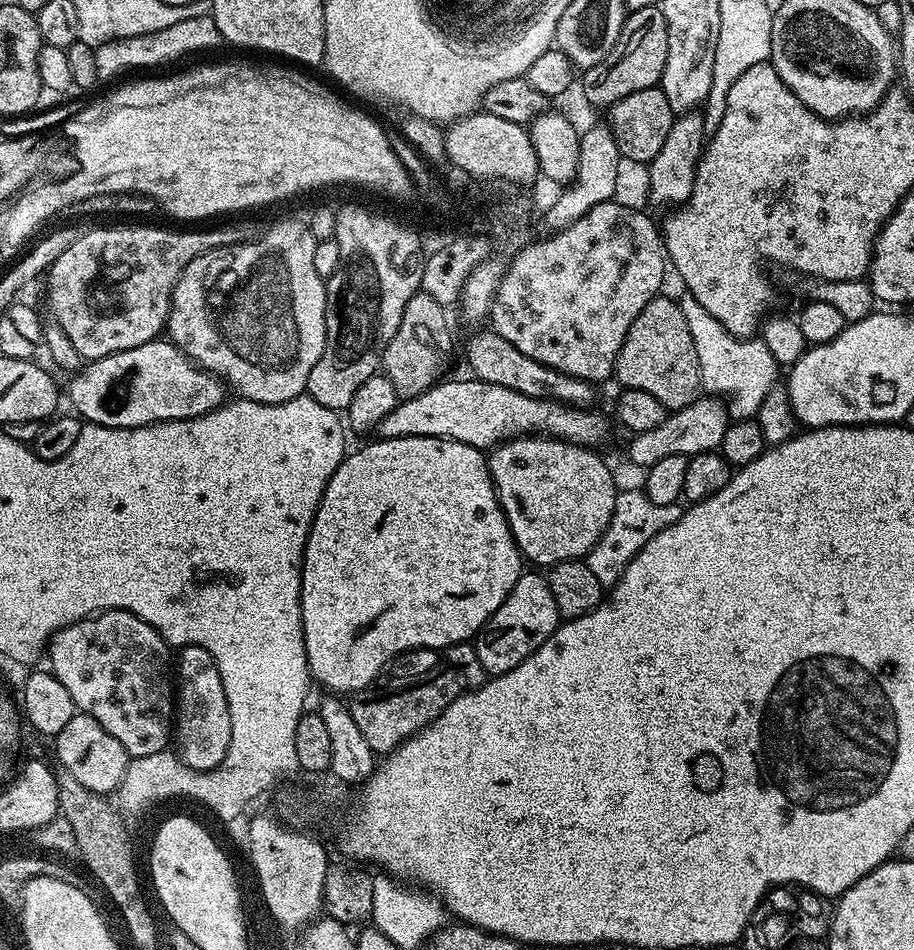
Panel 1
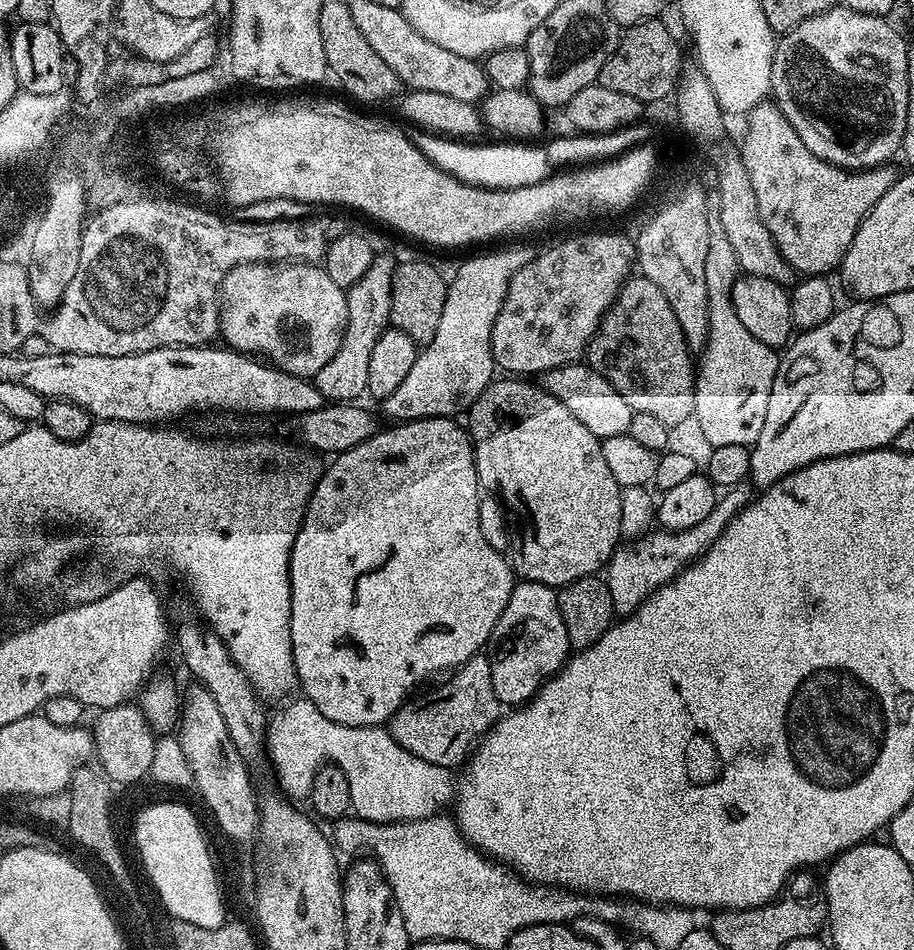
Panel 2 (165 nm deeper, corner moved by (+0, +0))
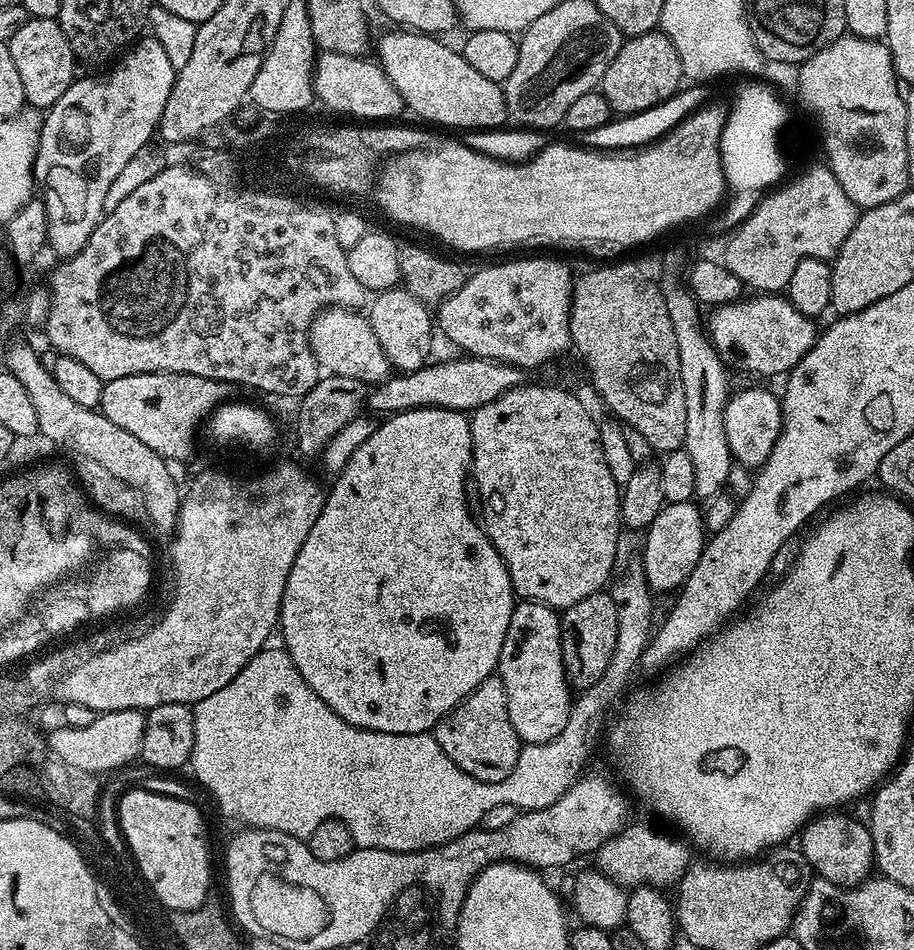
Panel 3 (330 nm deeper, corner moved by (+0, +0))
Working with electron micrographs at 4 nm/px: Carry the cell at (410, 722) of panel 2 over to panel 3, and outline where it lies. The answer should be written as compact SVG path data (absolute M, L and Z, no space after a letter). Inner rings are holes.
M496 674L487 676L453 712L447 712L436 724L434 735L454 766L482 782L502 782L514 770L522 747L510 723L510 710L506 710L506 690Z

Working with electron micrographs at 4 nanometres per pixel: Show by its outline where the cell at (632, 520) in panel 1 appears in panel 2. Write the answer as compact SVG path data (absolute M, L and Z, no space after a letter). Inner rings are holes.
M746 479L727 489L717 499L714 510L710 510L710 515L698 522L698 526L685 532L652 530L639 539L621 543L606 565L606 583L615 615L620 618L631 616L652 593L676 579L676 575L683 572L693 560L700 559L726 525L753 499L754 485L751 479Z

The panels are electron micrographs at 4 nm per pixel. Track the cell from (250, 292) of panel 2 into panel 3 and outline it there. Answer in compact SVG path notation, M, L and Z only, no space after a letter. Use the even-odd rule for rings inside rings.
M350 308L323 309L312 323L310 339L314 358L325 373L345 376L346 378L358 378L368 386L380 385L390 376L390 365L386 354L382 354L382 346L378 346L378 337L375 336L374 330L368 325L367 315L361 314L359 311Z

